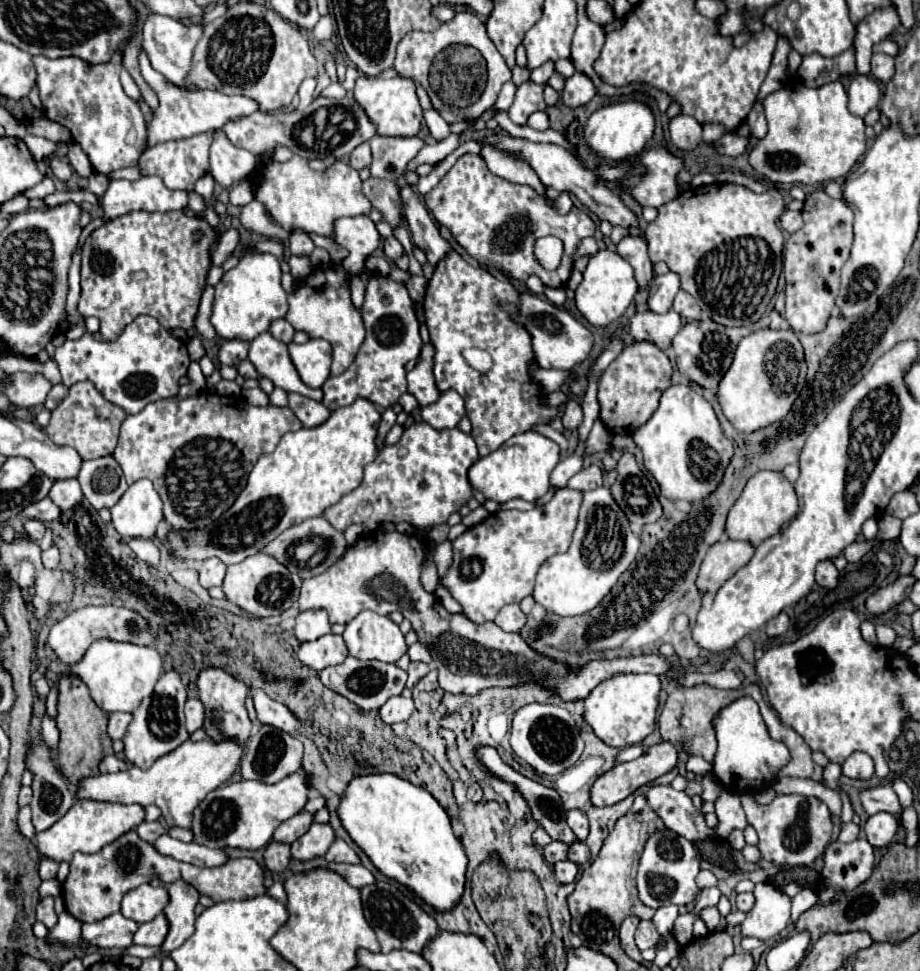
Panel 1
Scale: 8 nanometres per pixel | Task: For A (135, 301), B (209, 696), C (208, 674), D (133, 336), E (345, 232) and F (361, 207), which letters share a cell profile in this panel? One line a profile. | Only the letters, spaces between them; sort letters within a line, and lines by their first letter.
A
B C
D
E
F

